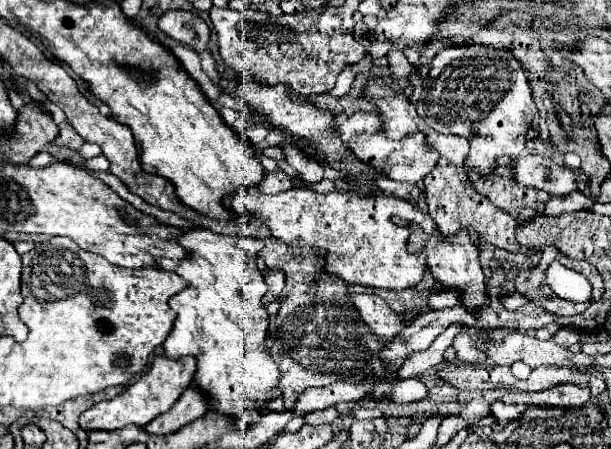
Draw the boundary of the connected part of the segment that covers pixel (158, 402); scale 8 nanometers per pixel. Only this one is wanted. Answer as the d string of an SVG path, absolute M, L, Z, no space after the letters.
M157 356L153 360L153 366L149 368L149 372L143 374L143 378L127 386L113 400L99 402L99 404L91 406L87 412L83 412L79 418L79 426L83 430L115 430L115 428L123 428L127 424L141 424L141 426L149 424L155 416L167 412L173 406L173 402L181 396L181 392L193 382L195 364L197 364L197 360L193 356L177 358L177 360L171 360L167 356Z

